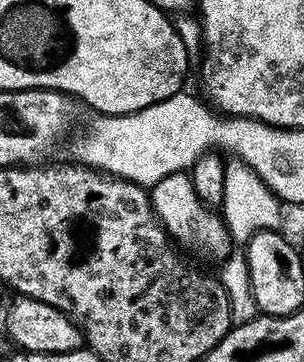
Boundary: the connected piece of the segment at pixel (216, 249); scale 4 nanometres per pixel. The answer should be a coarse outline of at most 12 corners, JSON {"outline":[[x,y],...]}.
{"outline":[[186,171],[156,181],[154,216],[183,252],[222,261],[232,240]]}

